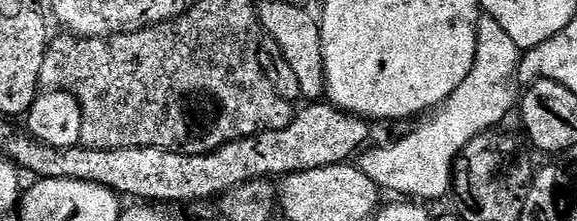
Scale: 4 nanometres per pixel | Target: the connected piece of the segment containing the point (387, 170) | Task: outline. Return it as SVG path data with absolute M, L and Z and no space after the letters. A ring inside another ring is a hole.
M489 18L479 19L476 62L472 66L468 78L464 78L464 82L460 82L460 86L448 97L446 103L429 117L431 120L427 124L422 124L415 132L400 137L395 144L386 144L383 148L367 147L357 157L357 167L361 168L364 174L368 174L368 178L372 178L372 182L376 182L379 189L386 191L387 188L390 192L399 192L402 195L399 197L402 198L413 198L418 202L427 202L426 200L440 199L445 192L447 195L452 188L454 162L464 150L464 146L468 146L468 142L472 142L472 138L476 138L482 132L497 129L501 125L498 123L513 108L515 111L516 101L520 96L519 89L516 87L519 59L520 49L512 38L508 38L508 34L504 34L500 22Z

